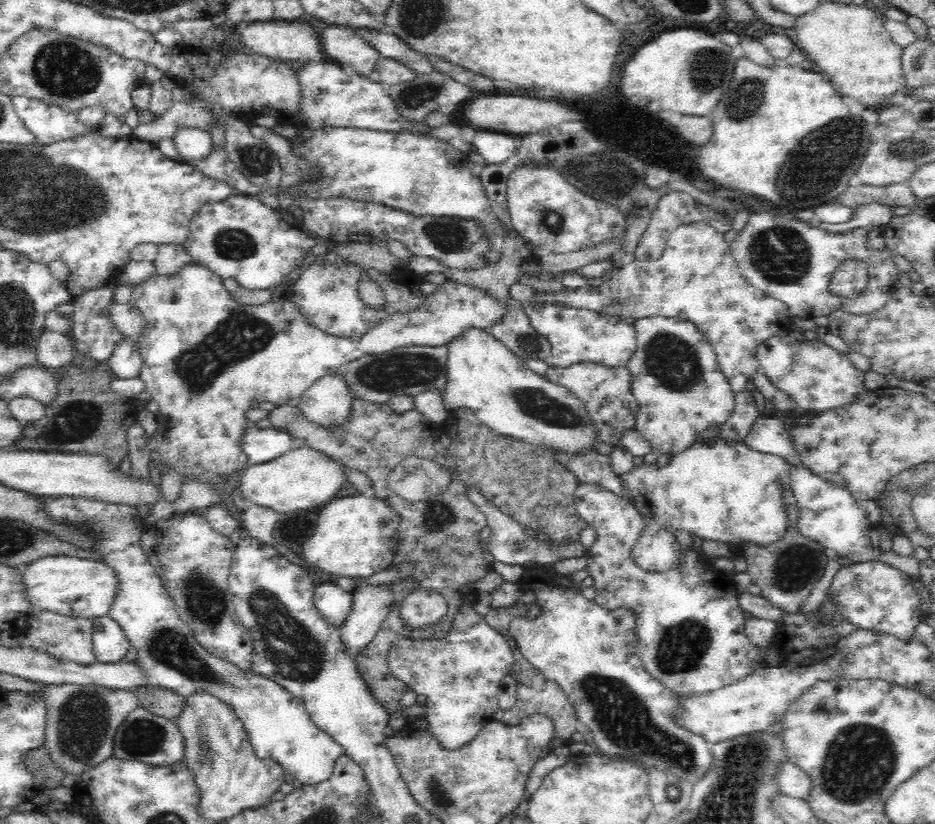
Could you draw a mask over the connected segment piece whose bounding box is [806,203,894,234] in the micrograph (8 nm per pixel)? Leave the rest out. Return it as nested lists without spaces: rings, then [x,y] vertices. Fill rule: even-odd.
[[[872,203],[856,206],[852,220],[849,220],[846,224],[828,224],[828,222],[814,220],[806,225],[824,229],[828,233],[840,234],[855,228],[865,228],[867,230],[881,228],[888,224],[893,216],[894,213],[890,207]]]

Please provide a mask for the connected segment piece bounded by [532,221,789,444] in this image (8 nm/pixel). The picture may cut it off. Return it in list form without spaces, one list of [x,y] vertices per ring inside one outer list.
[[[704,221],[678,226],[667,240],[660,260],[634,260],[627,265],[614,267],[610,274],[610,280],[604,280],[598,287],[586,284],[576,290],[564,289],[558,295],[542,297],[537,293],[532,302],[554,301],[620,318],[638,320],[658,316],[692,322],[696,331],[704,335],[711,345],[735,397],[734,410],[728,420],[719,426],[717,436],[726,442],[745,444],[745,438],[761,413],[752,392],[746,388],[748,377],[760,369],[757,362],[758,344],[788,328],[787,306],[746,281],[737,262],[734,262],[731,245],[724,241],[723,234]]]

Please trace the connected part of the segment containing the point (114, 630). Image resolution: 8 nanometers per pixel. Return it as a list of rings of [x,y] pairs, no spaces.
[[[108,616],[93,619],[92,646],[96,660],[118,663],[129,648],[124,631]]]

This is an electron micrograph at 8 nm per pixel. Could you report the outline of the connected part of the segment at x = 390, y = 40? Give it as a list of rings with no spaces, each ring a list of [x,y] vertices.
[[[348,25],[354,34],[363,38],[370,46],[384,58],[391,58],[408,66],[408,68],[420,74],[426,74],[434,70],[429,59],[423,54],[412,50],[403,39],[398,38],[390,30],[370,29],[370,27],[356,27]]]

